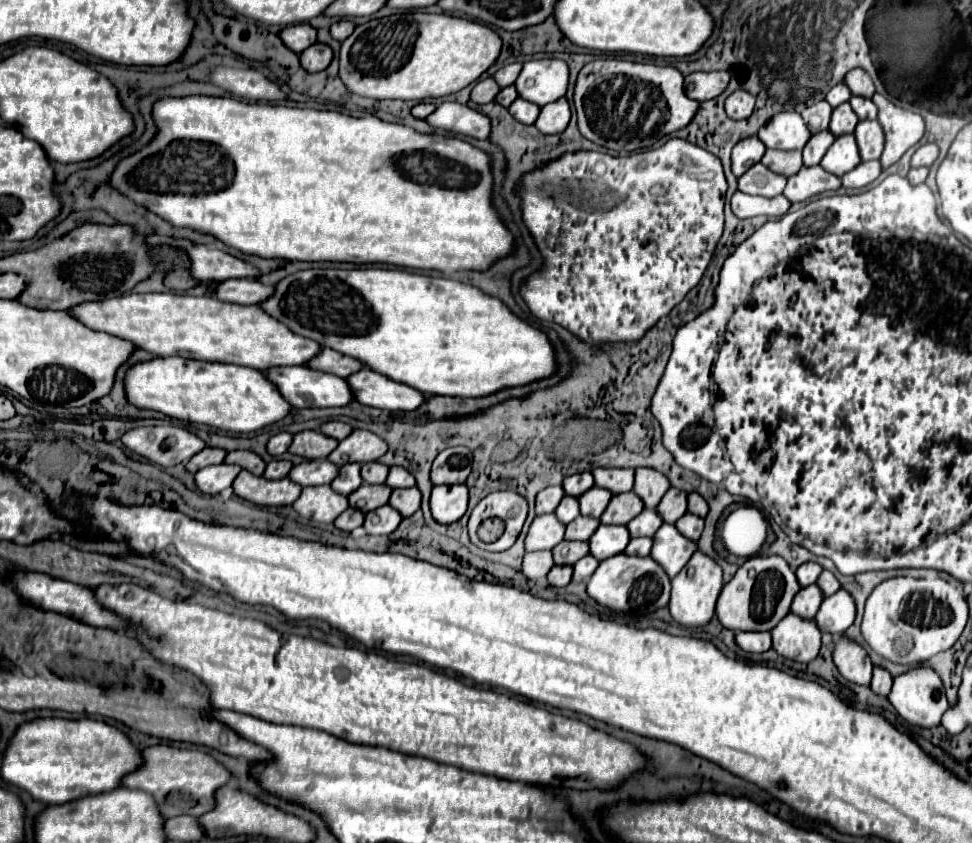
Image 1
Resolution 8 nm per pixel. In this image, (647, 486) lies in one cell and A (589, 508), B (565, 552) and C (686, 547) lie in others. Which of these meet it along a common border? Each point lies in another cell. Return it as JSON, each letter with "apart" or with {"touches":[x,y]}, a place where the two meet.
{"A":"apart","B":"apart","C":"apart"}

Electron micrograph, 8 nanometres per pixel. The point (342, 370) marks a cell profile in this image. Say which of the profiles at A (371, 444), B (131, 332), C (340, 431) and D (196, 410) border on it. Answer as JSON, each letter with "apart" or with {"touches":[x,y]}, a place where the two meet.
{"A":"apart","B":{"touches":[312,356]},"C":"apart","D":"apart"}

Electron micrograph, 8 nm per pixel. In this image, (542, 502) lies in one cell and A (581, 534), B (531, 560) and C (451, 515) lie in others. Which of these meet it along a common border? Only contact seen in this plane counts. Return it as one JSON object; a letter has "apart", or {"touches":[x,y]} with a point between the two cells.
{"A":"apart","B":"apart","C":"apart"}

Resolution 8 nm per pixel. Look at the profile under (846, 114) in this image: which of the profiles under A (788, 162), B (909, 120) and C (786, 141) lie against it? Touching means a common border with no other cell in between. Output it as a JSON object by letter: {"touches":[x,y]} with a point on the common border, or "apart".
{"A":"apart","B":"apart","C":"apart"}

